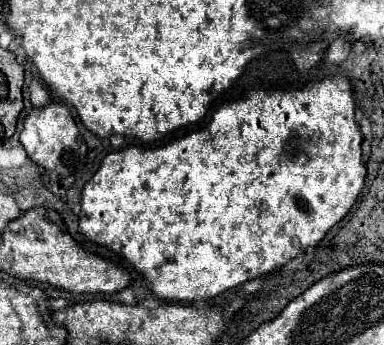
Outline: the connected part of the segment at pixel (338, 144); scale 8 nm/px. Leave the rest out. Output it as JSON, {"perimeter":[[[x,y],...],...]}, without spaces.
{"perimeter":[[[335,75],[295,89],[251,89],[243,99],[223,103],[215,111],[211,123],[201,131],[195,131],[161,147],[131,145],[121,151],[109,153],[103,159],[99,171],[87,181],[87,185],[81,191],[79,233],[85,239],[121,255],[135,271],[143,275],[149,291],[153,291],[157,297],[167,301],[211,299],[231,287],[267,275],[277,267],[285,265],[291,259],[291,255],[299,255],[307,247],[315,247],[325,237],[325,233],[349,213],[349,209],[353,207],[363,189],[367,175],[367,169],[361,161],[361,143],[363,135],[355,123],[355,103],[351,93],[351,83],[345,75]]]}

